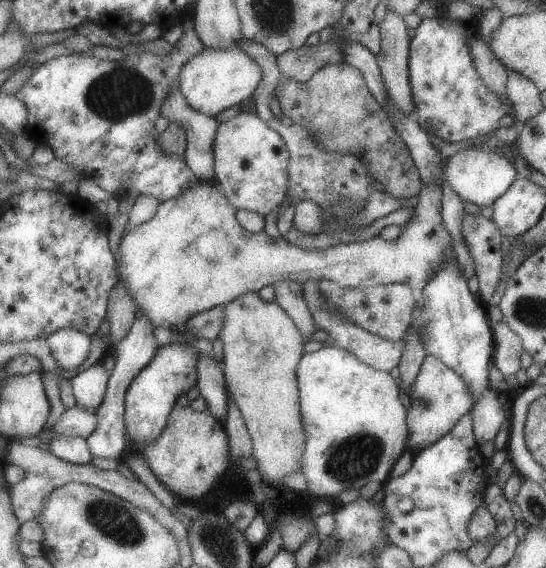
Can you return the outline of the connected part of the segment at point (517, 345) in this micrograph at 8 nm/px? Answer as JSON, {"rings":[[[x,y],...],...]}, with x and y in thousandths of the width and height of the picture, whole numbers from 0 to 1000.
{"rings":[[[919,563],[899,572],[907,618],[903,639],[925,664],[945,658],[952,651],[952,625],[958,606],[954,592],[938,581],[938,576]]]}

